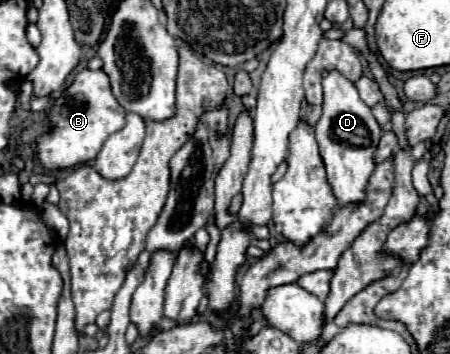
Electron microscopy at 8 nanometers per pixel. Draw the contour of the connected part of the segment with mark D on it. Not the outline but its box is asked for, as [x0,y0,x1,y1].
[314,72,382,208]

